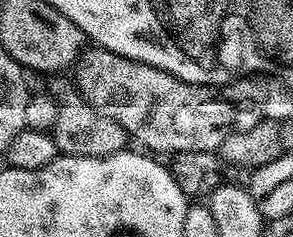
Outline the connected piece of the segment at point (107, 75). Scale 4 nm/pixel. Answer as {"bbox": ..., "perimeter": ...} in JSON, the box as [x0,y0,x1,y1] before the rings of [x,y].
{"bbox":[73,48,261,155],"perimeter":[[[88,48],[74,66],[73,80],[75,88],[92,107],[101,111],[101,115],[109,115],[109,119],[117,119],[117,123],[121,123],[121,127],[132,142],[140,141],[144,145],[140,145],[144,150],[155,155],[163,155],[159,153],[174,155],[189,151],[214,153],[219,150],[221,143],[225,143],[225,139],[229,139],[229,135],[249,131],[249,127],[257,127],[261,119],[258,109],[248,107],[246,104],[234,105],[233,102],[218,97],[215,94],[218,92],[212,86],[194,85],[182,81],[157,67],[133,59],[125,59],[108,49]]]}

